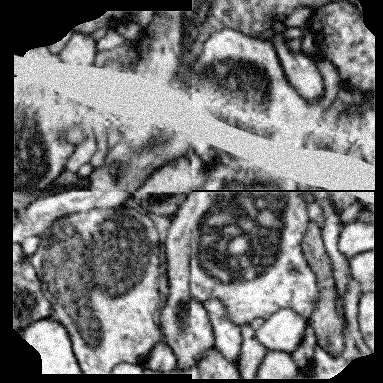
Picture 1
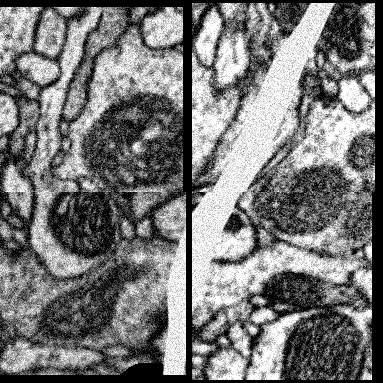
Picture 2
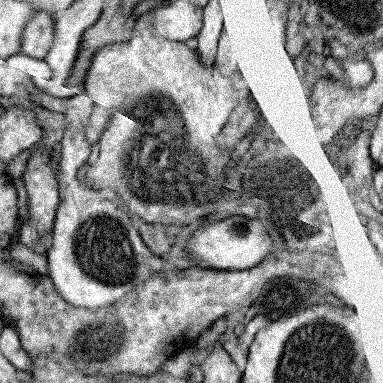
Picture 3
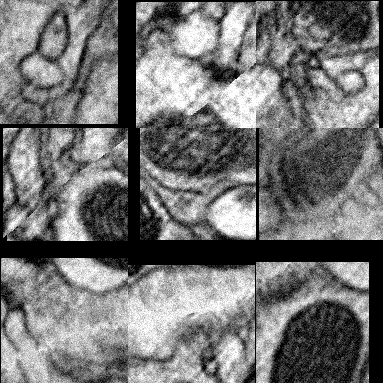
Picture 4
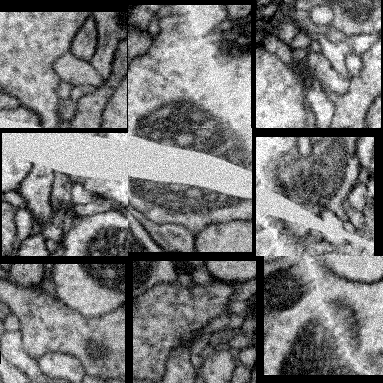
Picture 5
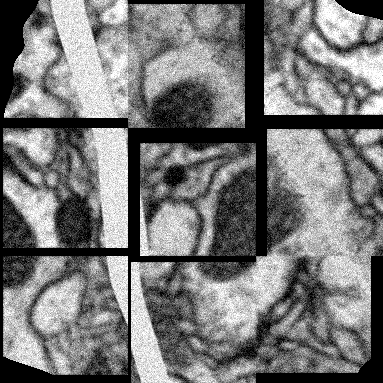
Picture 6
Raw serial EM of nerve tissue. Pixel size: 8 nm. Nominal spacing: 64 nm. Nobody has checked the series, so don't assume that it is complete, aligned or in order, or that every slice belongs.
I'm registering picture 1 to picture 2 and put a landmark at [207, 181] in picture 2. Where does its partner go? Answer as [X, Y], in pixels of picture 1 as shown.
[175, 233]

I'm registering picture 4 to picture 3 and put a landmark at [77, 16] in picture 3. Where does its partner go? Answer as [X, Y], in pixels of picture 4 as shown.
[82, 21]

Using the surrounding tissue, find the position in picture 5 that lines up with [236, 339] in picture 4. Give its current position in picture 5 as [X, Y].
[228, 358]

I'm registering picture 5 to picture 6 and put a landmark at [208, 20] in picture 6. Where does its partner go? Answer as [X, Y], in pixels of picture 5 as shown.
[30, 269]

